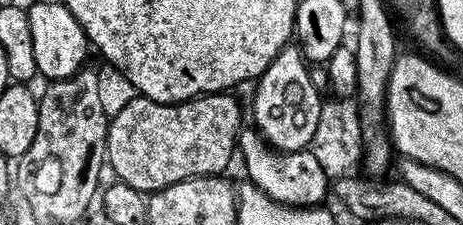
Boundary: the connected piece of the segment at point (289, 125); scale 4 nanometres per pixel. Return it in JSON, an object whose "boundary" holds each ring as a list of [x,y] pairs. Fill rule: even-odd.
{"boundary":[[[299,45],[284,47],[264,75],[257,79],[252,104],[253,124],[272,148],[279,153],[298,152],[307,149],[319,125],[324,101],[321,89],[310,79],[309,65],[300,52]]]}

